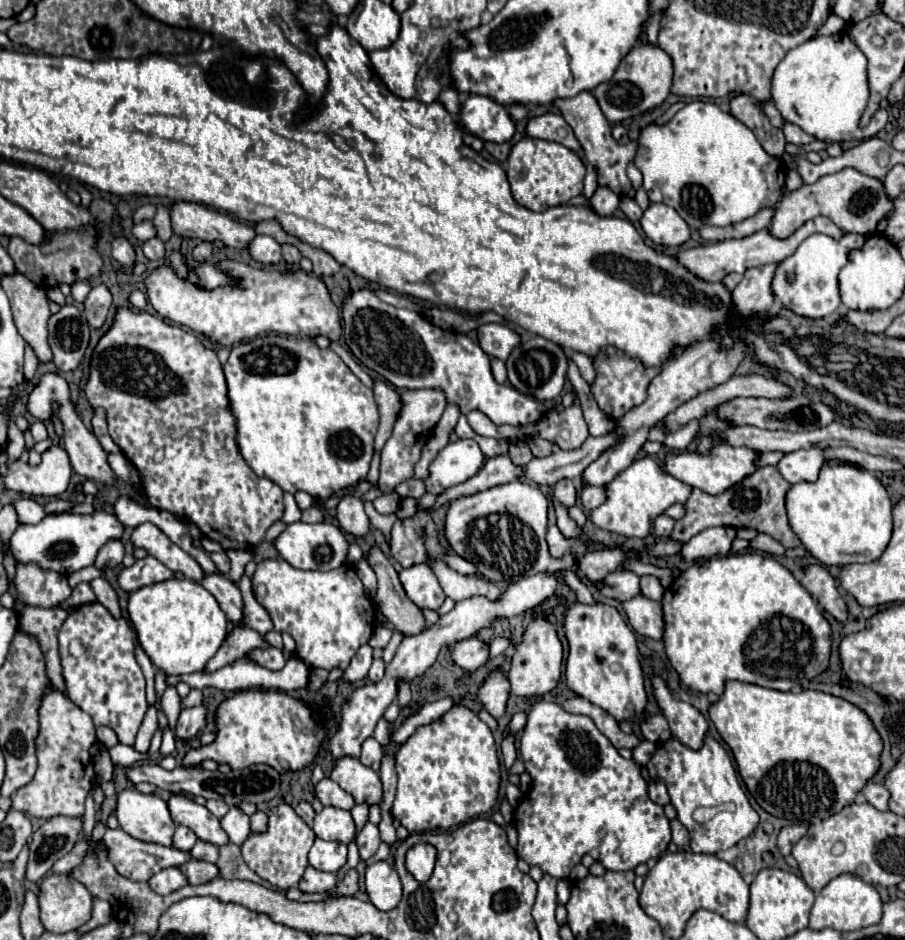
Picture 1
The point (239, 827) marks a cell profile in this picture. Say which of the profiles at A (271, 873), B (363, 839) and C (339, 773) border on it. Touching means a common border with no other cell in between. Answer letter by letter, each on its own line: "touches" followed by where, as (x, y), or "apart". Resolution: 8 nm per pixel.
A: touches (245, 839)
B: apart
C: apart

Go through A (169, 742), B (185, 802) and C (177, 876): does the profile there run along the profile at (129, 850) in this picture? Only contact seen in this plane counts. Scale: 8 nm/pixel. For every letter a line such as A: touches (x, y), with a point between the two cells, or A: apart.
A: apart
B: apart
C: touches (163, 868)

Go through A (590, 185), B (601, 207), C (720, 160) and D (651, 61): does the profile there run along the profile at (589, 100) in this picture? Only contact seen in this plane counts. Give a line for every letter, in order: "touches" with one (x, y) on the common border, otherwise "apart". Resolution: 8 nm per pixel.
A: touches (596, 171)
B: touches (611, 190)
C: touches (636, 151)
D: touches (601, 109)

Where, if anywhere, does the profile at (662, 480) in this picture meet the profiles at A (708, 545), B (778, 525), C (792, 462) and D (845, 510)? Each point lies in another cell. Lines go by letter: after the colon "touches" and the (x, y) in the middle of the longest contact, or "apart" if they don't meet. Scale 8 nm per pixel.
A: apart
B: touches (688, 496)
C: apart
D: apart

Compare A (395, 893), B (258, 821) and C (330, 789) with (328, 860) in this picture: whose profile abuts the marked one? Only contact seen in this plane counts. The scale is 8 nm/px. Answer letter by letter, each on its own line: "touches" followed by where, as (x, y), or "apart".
A: apart
B: apart
C: apart

